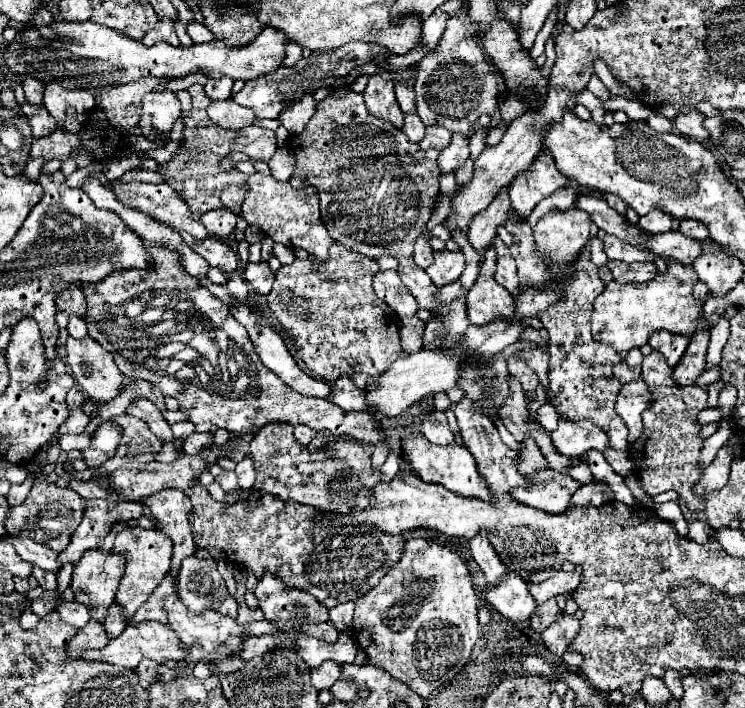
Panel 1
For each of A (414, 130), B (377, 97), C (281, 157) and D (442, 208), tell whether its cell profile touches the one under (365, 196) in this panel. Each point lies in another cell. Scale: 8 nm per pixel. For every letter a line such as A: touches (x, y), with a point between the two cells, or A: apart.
A: touches (408, 137)
B: touches (376, 116)
C: touches (294, 161)
D: touches (432, 211)

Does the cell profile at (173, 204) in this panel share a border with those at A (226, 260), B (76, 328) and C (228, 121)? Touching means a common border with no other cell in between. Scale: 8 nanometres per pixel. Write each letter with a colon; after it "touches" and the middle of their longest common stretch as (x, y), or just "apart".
A: touches (193, 235)
B: apart
C: apart

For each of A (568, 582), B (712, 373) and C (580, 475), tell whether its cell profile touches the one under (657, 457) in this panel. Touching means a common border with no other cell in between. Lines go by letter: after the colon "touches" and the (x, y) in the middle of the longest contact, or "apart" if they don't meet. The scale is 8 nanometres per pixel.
A: apart
B: touches (702, 384)
C: apart

